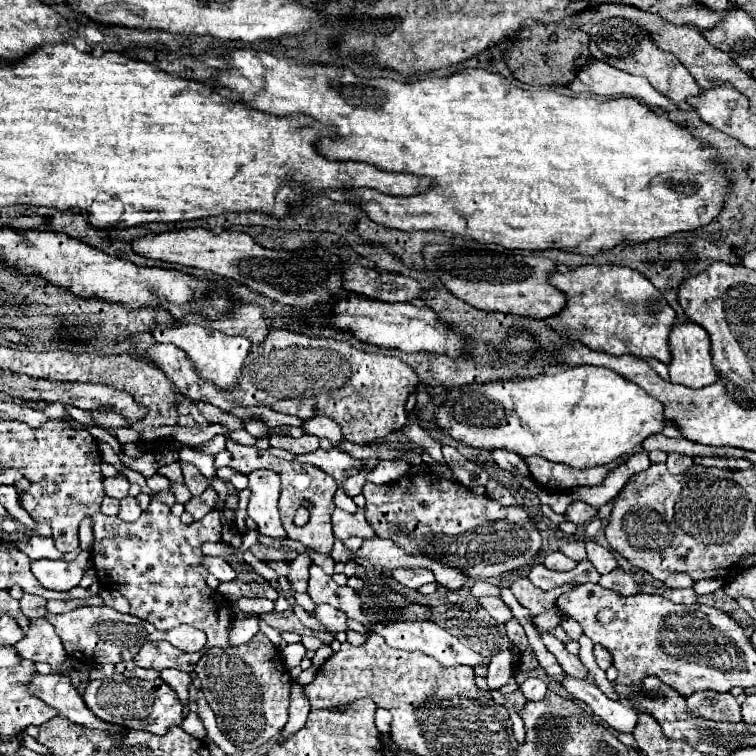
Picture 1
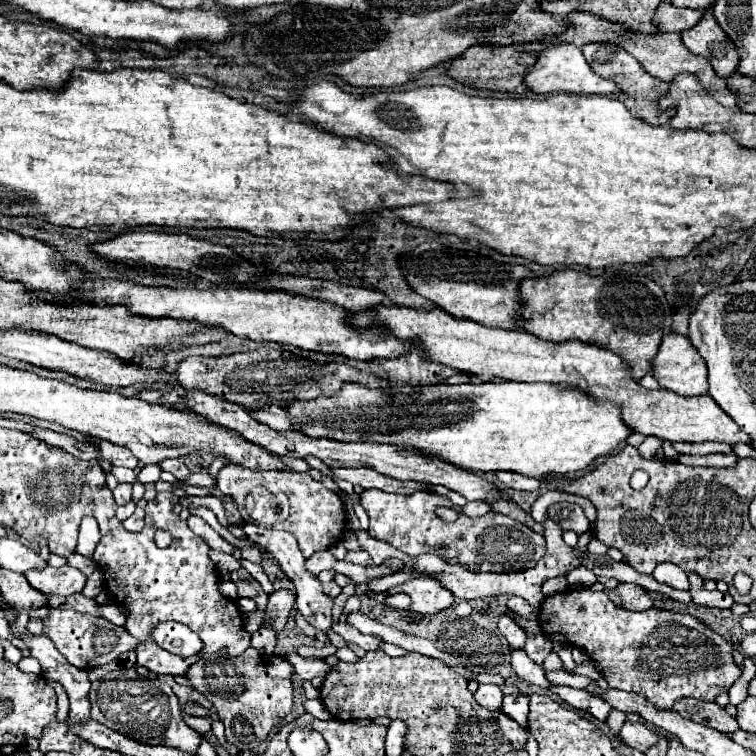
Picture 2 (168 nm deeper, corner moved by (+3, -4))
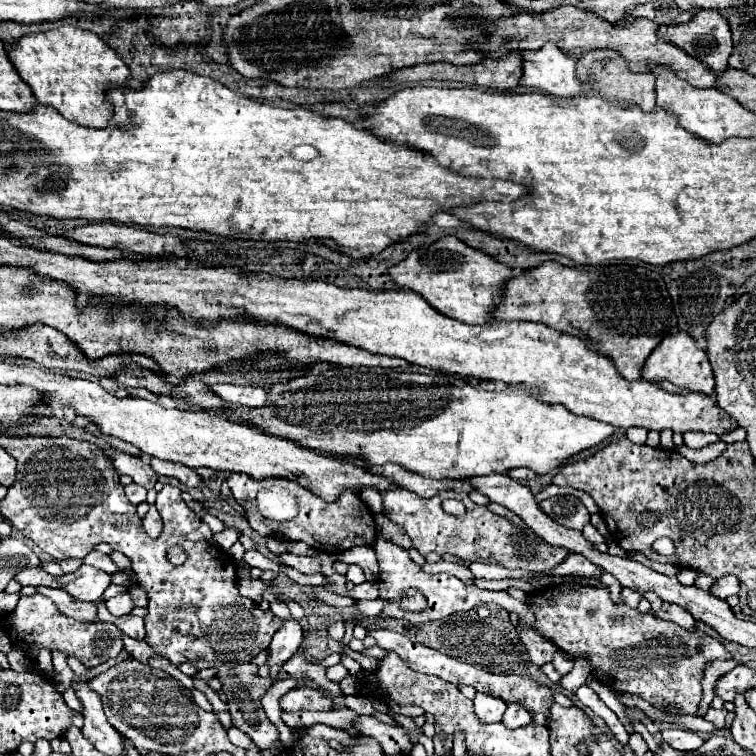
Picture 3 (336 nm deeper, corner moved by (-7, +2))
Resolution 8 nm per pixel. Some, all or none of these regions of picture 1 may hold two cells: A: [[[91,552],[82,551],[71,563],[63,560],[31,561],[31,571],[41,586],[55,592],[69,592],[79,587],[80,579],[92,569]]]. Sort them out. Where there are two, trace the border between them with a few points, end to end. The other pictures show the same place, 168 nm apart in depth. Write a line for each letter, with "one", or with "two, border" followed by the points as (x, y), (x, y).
A: one

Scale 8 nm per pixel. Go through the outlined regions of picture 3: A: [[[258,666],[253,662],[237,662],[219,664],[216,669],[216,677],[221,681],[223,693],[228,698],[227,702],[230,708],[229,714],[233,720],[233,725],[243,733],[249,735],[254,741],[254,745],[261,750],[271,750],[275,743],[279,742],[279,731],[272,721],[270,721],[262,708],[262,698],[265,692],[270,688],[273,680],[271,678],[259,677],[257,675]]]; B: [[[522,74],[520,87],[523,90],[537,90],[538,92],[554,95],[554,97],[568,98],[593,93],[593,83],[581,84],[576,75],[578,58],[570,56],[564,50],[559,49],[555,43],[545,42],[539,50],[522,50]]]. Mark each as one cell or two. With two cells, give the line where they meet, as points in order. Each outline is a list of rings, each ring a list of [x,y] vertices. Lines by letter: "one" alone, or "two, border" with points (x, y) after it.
A: one
B: one

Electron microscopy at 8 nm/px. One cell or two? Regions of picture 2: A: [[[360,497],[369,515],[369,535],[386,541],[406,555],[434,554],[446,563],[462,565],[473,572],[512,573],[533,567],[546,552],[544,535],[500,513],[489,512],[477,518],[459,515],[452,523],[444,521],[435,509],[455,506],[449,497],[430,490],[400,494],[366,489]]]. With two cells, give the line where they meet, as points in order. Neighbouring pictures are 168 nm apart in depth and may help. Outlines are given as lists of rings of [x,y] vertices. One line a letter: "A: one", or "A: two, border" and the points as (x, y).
A: one

